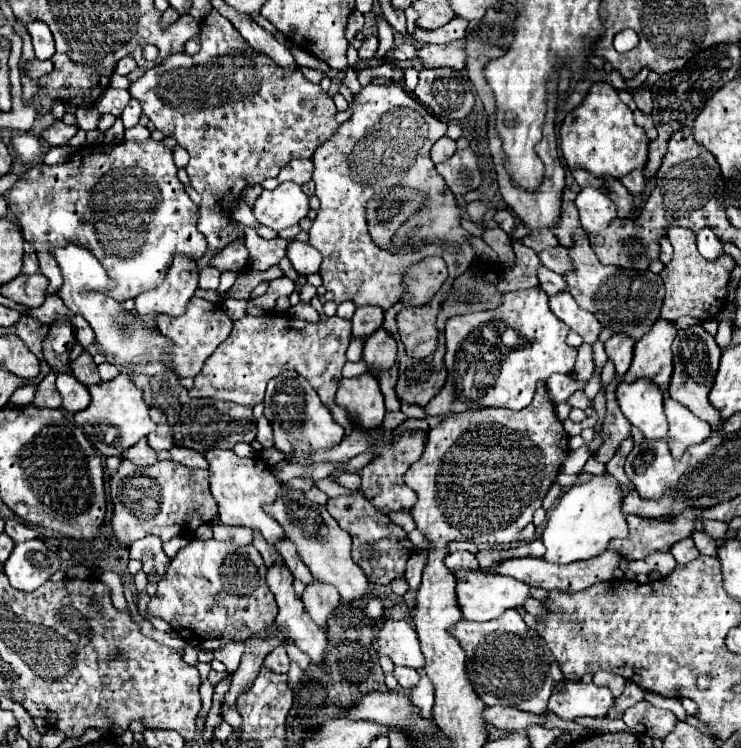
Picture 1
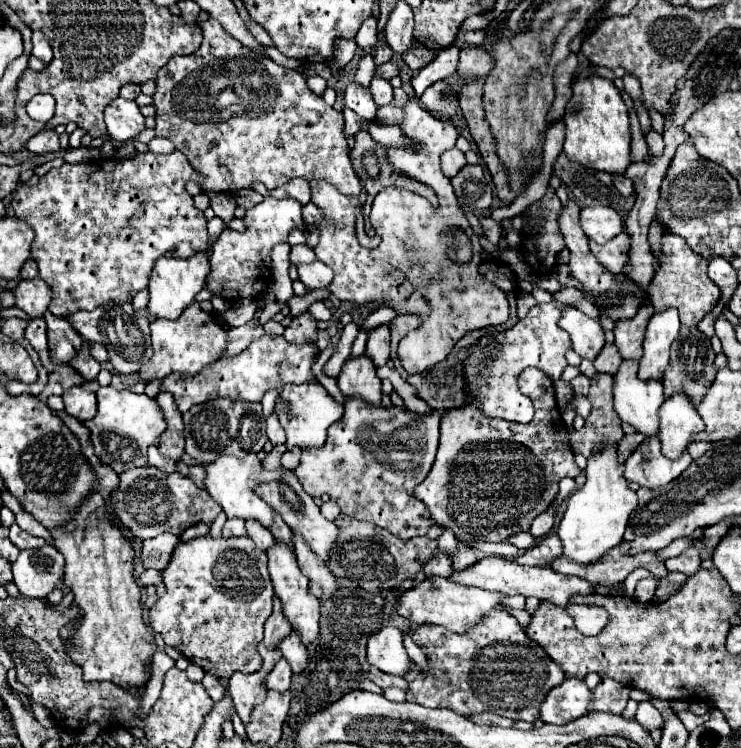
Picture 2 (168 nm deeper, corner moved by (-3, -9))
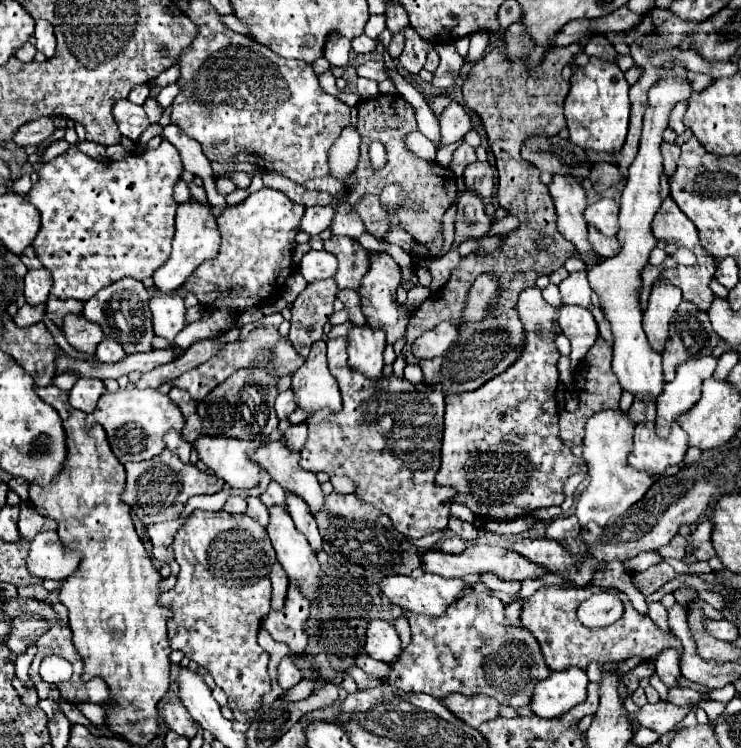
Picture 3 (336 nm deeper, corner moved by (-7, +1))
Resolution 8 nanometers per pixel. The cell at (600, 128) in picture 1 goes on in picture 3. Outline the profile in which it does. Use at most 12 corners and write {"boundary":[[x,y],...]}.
{"boundary":[[592,56],[574,70],[564,102],[570,140],[620,152],[628,82]]}

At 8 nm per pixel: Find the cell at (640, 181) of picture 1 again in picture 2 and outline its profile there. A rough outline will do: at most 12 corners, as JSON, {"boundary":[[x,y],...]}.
{"boundary":[[612,176],[622,196],[634,194],[634,184],[626,176]]}

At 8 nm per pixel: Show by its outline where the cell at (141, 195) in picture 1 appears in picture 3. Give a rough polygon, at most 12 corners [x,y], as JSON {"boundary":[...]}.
{"boundary":[[168,142],[122,160],[70,146],[24,198],[60,300],[166,262]]}

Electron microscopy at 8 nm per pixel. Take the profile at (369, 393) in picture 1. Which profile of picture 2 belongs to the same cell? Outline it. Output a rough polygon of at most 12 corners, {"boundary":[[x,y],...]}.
{"boundary":[[348,358],[338,374],[344,396],[380,406],[374,362]]}

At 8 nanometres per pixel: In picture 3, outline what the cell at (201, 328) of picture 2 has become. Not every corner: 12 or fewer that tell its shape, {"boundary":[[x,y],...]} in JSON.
{"boundary":[[156,294],[150,300],[156,336],[174,338],[188,324],[184,298]]}

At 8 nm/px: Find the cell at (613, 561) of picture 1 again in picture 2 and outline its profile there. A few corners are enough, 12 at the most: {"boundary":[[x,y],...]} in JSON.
{"boundary":[[482,558],[452,582],[568,606],[592,584],[550,566]]}

